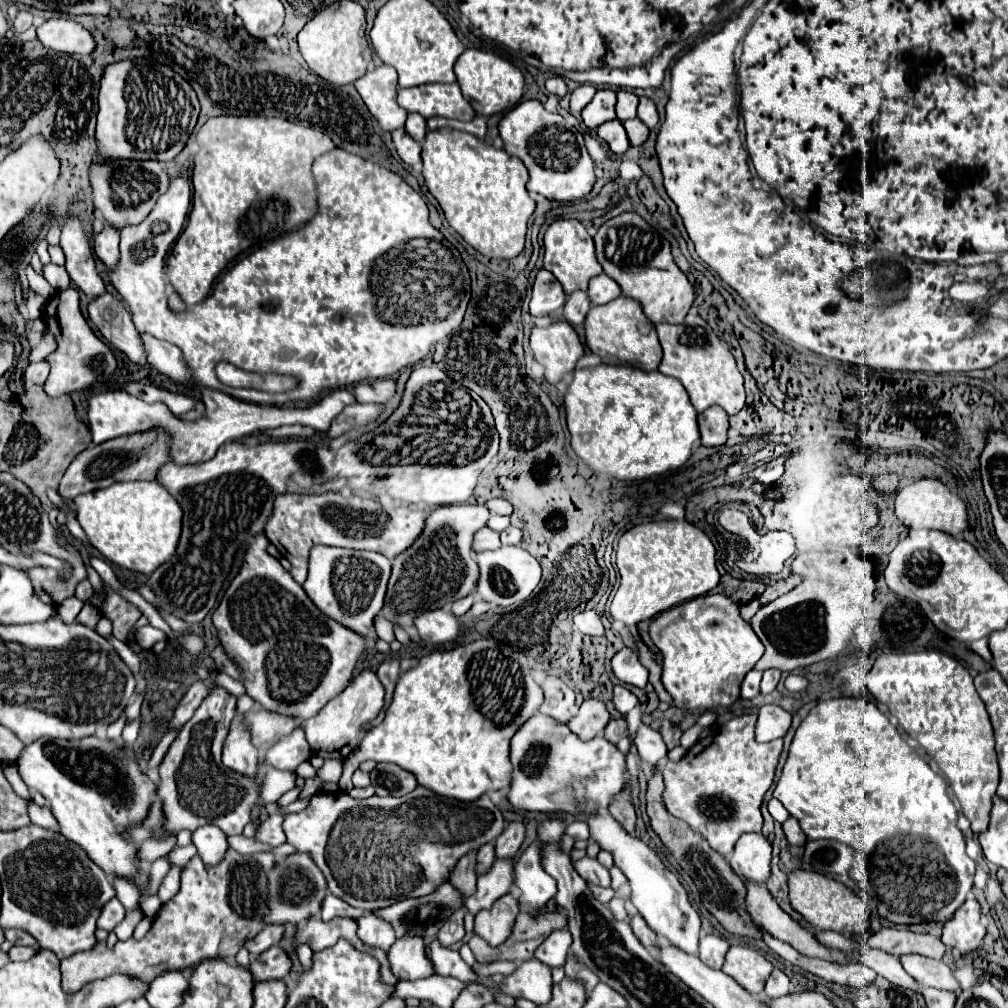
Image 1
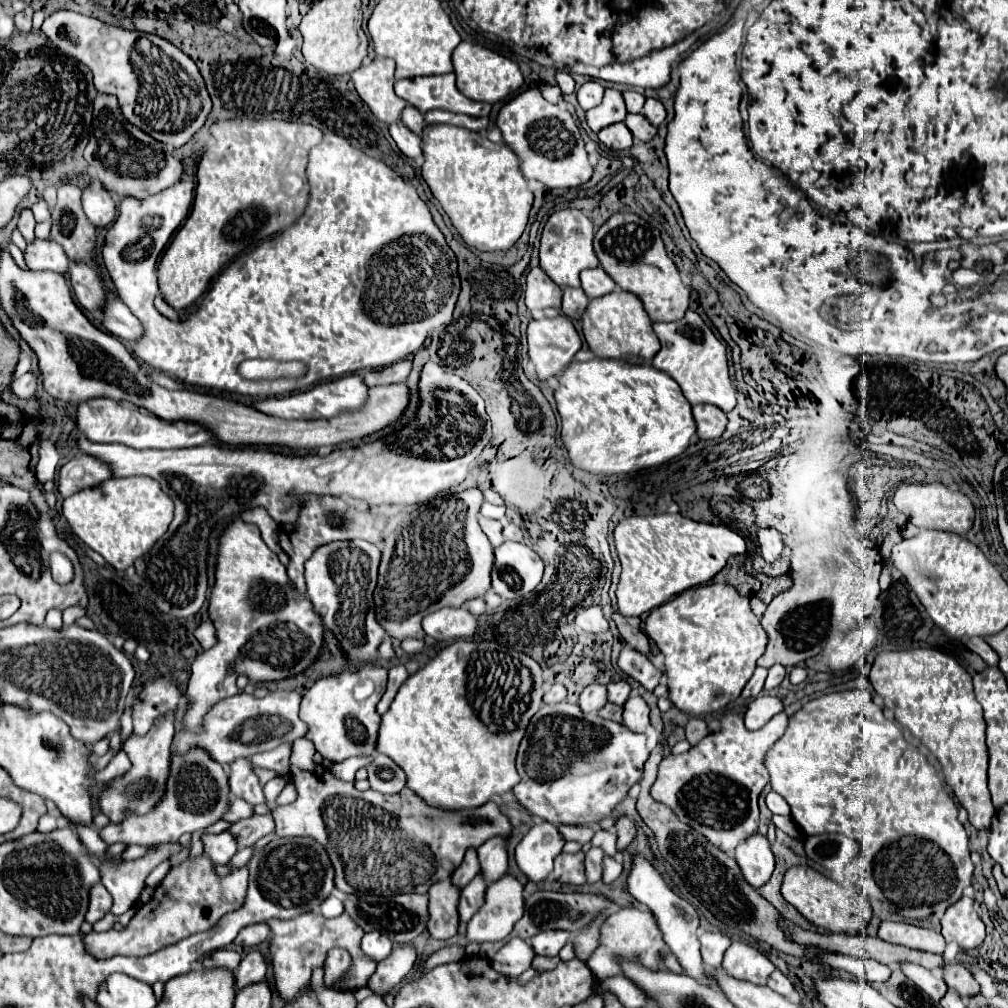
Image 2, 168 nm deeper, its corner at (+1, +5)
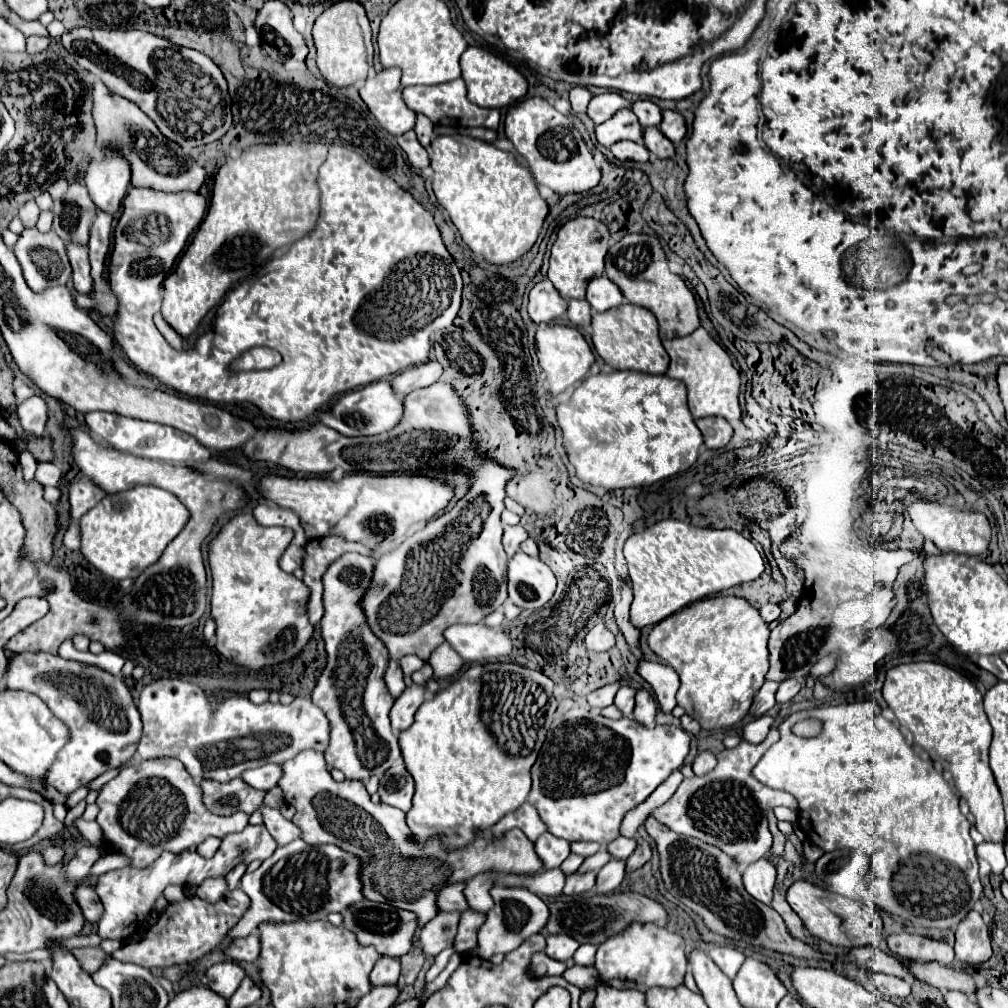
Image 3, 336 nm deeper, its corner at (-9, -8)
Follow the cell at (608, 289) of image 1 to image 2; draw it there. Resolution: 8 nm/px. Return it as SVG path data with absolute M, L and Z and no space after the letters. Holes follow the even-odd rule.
M601 267L581 271L581 287L583 287L583 291L587 293L589 299L603 297L603 295L607 295L607 293L617 289L615 281L609 279L609 275Z

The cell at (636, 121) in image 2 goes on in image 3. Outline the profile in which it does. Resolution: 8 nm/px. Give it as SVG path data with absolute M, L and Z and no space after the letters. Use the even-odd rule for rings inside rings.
M657 126L643 128L643 142L649 148L649 152L655 154L657 158L671 158L675 154L671 140L667 140Z

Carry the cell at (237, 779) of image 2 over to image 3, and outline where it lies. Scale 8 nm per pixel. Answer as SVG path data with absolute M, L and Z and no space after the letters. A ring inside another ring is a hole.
M259 806L257 810L259 810L259 812L261 812L261 816L263 816L265 828L267 828L267 830L269 830L269 834L277 840L277 844L279 844L279 846L289 844L289 842L293 842L295 838L299 838L299 834L301 834L301 832L299 832L299 828L297 828L291 820L283 818L279 810L269 808L269 806Z

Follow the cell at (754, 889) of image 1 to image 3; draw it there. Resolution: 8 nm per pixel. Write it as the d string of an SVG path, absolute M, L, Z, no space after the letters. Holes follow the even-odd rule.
M907 962L905 964L915 980L921 980L939 990L959 990L967 996L975 994L975 980L963 972L937 962Z

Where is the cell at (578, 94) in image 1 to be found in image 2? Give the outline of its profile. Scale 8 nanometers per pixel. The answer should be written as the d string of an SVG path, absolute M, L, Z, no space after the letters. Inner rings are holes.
M587 81L585 85L581 85L577 89L577 101L581 105L583 111L589 111L591 107L599 105L601 99L603 99L603 93L605 93L605 87L597 81Z

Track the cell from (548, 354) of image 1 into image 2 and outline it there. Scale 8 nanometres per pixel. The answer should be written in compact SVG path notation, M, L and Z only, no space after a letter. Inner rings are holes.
M565 315L531 319L527 325L529 357L541 381L559 375L581 349L581 337Z

